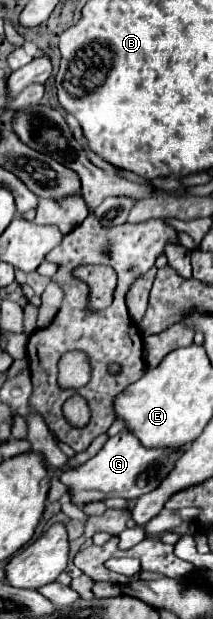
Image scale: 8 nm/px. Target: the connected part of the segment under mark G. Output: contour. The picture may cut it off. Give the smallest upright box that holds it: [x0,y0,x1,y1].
[61,431,183,505]

